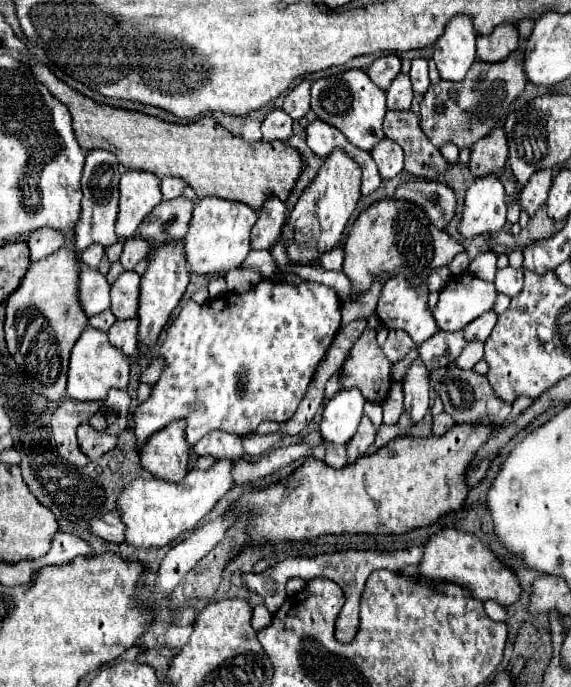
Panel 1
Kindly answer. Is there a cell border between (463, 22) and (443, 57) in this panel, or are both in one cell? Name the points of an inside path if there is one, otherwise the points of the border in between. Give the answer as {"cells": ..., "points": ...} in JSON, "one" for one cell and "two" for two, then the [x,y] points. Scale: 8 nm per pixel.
{"cells":"one","points":[[453,40]]}

